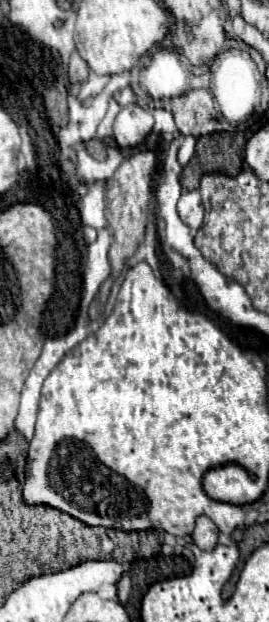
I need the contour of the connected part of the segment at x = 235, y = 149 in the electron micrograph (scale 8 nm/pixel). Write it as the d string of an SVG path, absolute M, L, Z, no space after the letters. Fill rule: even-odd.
M214 132L197 140L197 156L203 172L223 172L235 176L241 172L245 154L245 136L241 132Z

